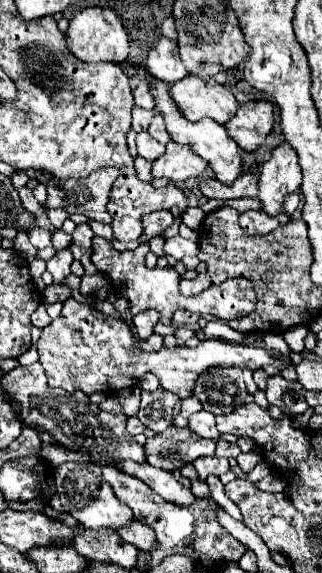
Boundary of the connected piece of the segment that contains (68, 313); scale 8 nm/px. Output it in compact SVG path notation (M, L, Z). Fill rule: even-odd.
M73 298L63 302L63 312L57 320L53 320L49 326L41 330L41 336L37 340L39 350L39 362L45 368L49 386L63 388L67 392L83 390L85 394L93 392L115 392L114 383L118 378L131 378L136 380L136 385L143 378L145 372L153 372L161 386L179 398L193 396L191 388L195 388L195 380L215 368L215 366L239 366L241 370L261 370L263 366L271 364L279 370L295 366L291 360L279 358L269 354L265 348L257 346L241 346L231 344L223 340L201 340L195 348L177 346L173 350L161 348L159 352L141 352L135 342L133 334L127 330L127 324L123 320L105 316L103 312L95 310L89 304L81 304Z

